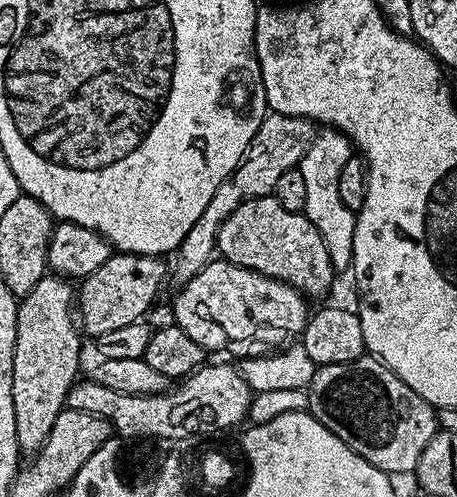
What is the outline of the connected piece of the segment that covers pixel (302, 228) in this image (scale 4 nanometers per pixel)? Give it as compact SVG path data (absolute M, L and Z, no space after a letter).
M274 195L243 201L241 207L219 225L217 253L222 260L237 267L284 281L308 299L325 296L337 277L333 259L329 259L329 247L325 247L325 239L321 239L321 231L313 227L306 213L285 211Z

